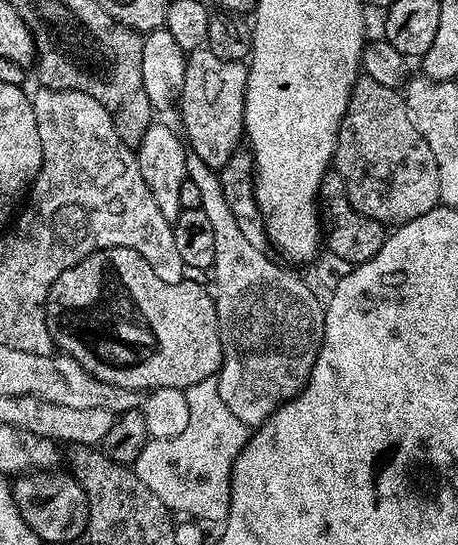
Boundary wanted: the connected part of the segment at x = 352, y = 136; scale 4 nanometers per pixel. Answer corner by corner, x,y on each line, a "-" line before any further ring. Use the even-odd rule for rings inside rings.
362,74
353,87
349,108
339,125
332,166
345,182
351,205
368,219
400,225
423,217
439,203
439,169
423,133
407,117
404,94

